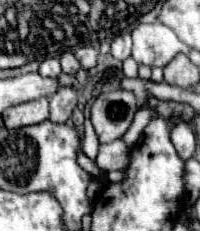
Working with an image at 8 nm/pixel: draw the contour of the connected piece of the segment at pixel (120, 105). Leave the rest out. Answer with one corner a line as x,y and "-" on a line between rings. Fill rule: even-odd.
123,88
101,92
91,104
91,122
99,136
99,142
113,142
121,138
133,122
137,110
137,98

